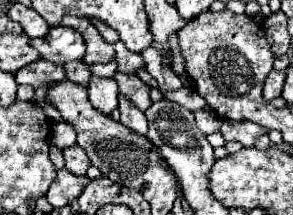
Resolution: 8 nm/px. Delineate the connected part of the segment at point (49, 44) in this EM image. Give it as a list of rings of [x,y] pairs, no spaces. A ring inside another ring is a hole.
[[[64,26],[52,28],[44,38],[32,38],[30,46],[40,52],[40,58],[60,66],[70,60],[80,60],[86,52],[84,38],[80,36],[80,32]]]

